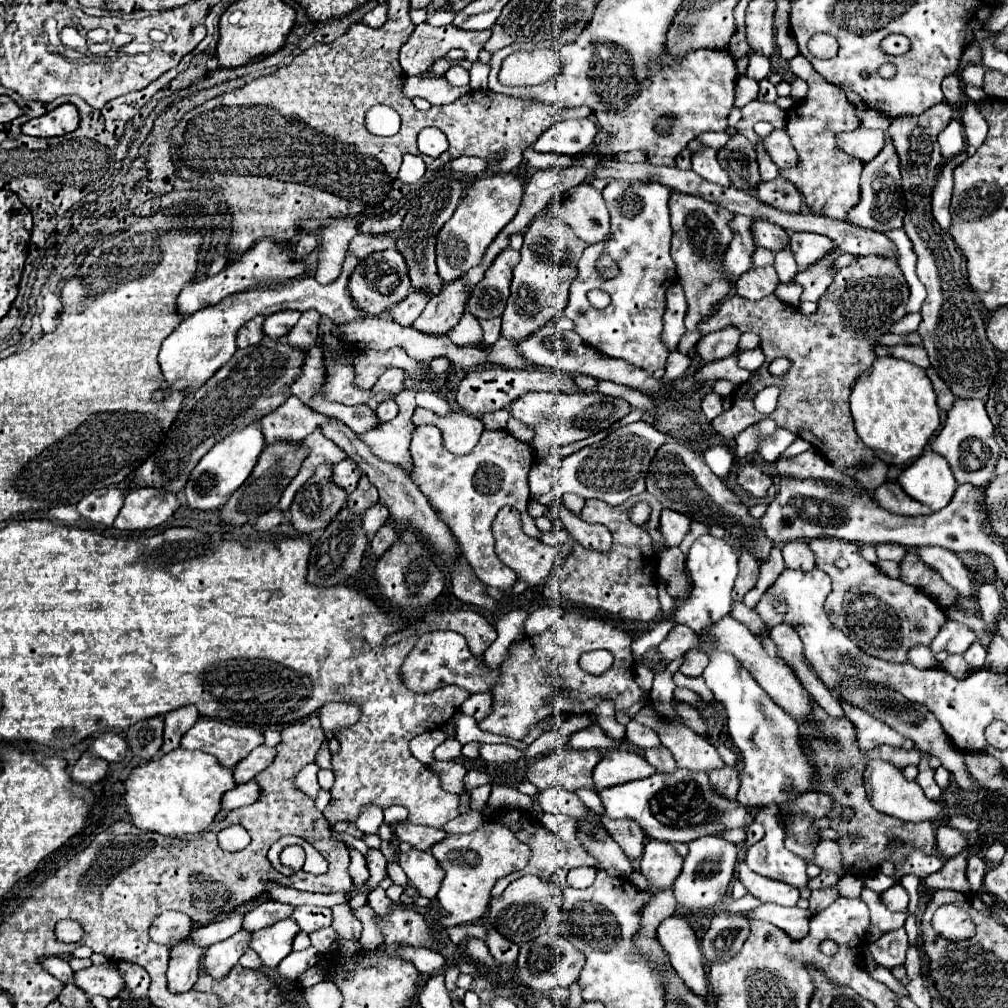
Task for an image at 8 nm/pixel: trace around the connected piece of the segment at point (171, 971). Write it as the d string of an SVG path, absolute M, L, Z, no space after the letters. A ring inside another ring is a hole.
M196 927L184 937L180 943L176 943L170 949L170 965L168 965L168 987L174 993L182 993L192 989L192 985L198 979L200 963L206 953L206 947L200 947L192 935L196 933Z

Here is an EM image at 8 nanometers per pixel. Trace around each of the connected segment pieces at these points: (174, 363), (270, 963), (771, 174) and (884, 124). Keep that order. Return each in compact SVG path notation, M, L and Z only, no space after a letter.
M352 253L346 255L342 275L328 285L318 283L314 277L296 277L296 279L292 279L292 283L276 287L276 289L252 289L252 291L234 293L234 295L222 299L218 305L206 307L206 309L196 311L194 315L186 317L162 343L158 363L160 363L166 387L154 391L152 399L156 403L162 403L166 389L168 389L168 393L182 391L186 395L198 391L220 367L224 367L234 357L234 353L238 351L238 345L236 345L238 329L256 315L272 315L274 311L284 311L284 309L298 309L298 311L316 309L320 315L330 317L334 323L346 323L352 319L360 319L364 313L354 307L354 301L346 287L350 271L354 269L356 261L358 259Z
M282 919L272 927L252 933L252 949L260 955L264 967L276 967L290 951L292 939L298 933L298 927L292 919Z
M756 143L756 151L758 151L758 167L760 167L760 177L762 181L772 181L778 177L778 167L772 163L772 159L762 151L762 143Z
M864 103L858 105L858 119L862 121L864 127L870 127L870 129L888 129L890 125L890 117L888 115L882 115L870 107L866 107Z

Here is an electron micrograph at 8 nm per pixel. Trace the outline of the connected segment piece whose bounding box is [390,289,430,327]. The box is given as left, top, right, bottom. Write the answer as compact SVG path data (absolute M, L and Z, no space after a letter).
M422 289L422 291L412 291L406 299L402 299L400 303L396 303L392 309L390 309L390 315L396 323L400 325L412 325L414 319L424 311L426 303L430 301L430 291Z

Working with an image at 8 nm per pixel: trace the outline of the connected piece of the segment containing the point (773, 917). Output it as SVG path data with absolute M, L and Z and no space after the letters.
M764 903L762 907L750 911L748 915L752 919L762 919L780 929L786 929L792 939L802 939L808 931L808 921L810 921L812 913L808 909L800 909L798 906L782 907L782 905L774 903Z

